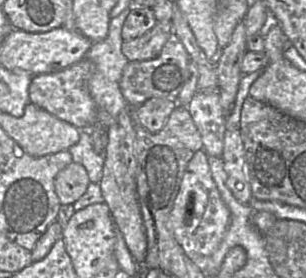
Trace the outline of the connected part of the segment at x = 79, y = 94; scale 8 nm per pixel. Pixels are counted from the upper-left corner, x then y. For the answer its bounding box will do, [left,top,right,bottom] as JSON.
[29,57,99,131]

